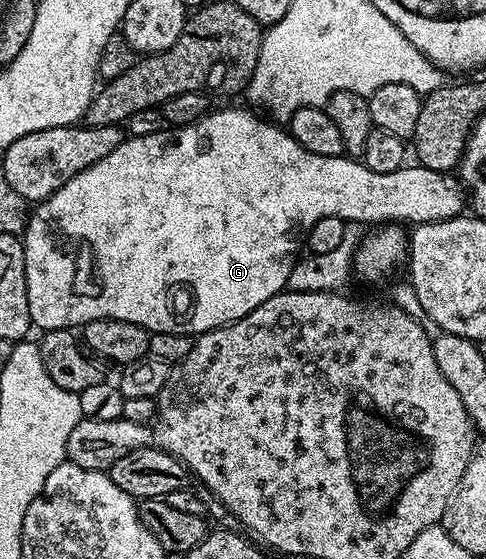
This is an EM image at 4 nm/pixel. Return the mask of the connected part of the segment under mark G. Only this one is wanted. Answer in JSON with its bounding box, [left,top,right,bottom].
[22,110,465,336]

